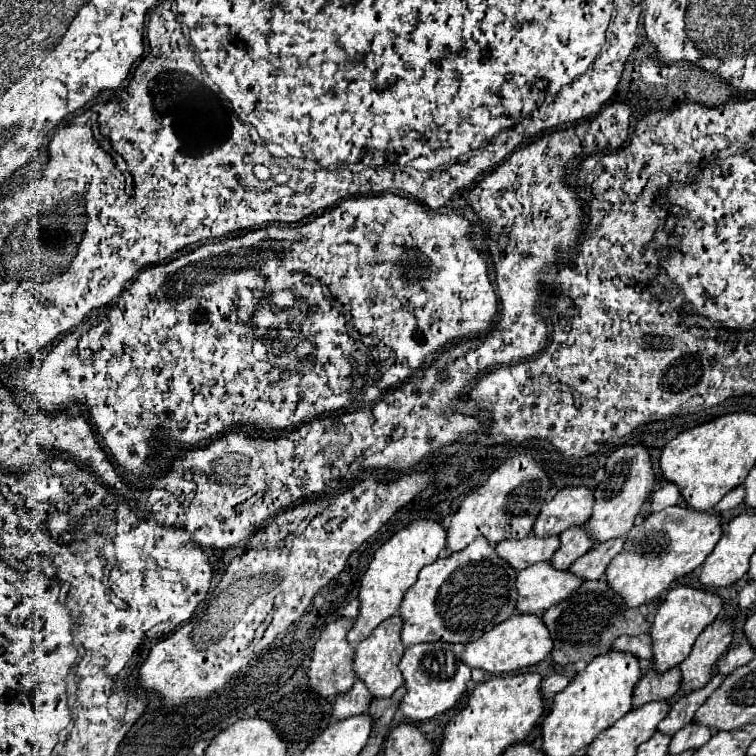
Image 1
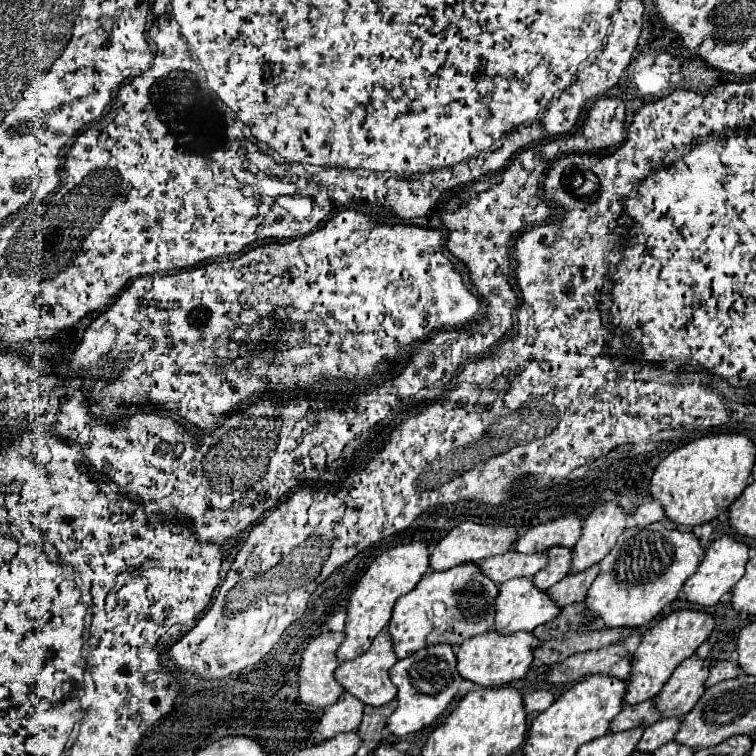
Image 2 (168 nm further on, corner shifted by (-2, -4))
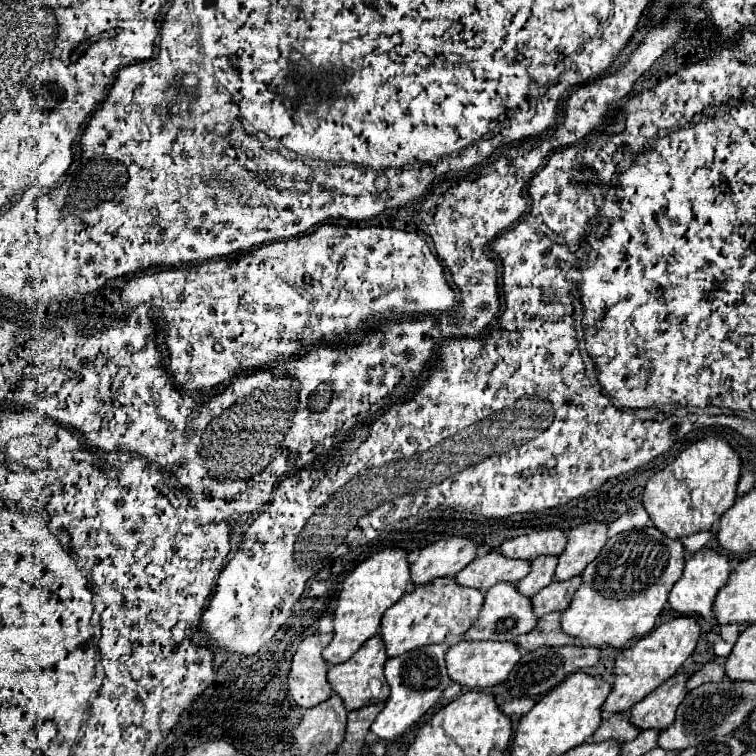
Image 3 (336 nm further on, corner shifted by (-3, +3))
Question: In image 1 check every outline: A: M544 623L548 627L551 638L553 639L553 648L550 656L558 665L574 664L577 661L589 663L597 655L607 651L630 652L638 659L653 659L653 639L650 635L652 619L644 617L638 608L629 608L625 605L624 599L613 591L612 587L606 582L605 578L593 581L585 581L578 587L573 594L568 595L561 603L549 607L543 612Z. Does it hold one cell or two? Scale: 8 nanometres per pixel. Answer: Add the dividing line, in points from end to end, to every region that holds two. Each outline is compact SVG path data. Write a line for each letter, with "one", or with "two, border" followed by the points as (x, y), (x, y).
A: two, border (649, 632), (634, 635), (621, 634), (611, 644), (610, 648)

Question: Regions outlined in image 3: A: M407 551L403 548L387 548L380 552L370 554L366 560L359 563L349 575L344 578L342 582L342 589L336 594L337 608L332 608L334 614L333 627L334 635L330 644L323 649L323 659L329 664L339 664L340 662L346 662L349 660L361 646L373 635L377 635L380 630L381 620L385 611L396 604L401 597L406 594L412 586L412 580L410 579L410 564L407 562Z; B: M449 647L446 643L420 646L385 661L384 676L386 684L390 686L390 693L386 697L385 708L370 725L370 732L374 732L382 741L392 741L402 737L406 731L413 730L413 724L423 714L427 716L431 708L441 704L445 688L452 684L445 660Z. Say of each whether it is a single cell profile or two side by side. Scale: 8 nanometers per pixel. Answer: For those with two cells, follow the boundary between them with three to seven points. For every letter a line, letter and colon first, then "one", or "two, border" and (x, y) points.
A: one
B: one

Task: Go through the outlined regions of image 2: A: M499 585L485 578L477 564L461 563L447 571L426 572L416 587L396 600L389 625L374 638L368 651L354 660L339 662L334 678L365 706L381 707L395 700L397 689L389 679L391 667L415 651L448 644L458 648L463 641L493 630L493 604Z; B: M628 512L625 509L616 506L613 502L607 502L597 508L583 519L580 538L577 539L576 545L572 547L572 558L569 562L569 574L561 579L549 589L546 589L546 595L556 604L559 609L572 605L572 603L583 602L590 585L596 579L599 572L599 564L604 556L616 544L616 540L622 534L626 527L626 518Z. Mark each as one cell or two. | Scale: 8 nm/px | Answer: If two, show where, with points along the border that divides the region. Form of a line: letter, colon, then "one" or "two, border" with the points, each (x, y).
A: two, border (386, 629), (391, 638), (393, 653), (397, 659)
B: two, border (598, 564), (596, 563), (579, 572), (569, 573)

